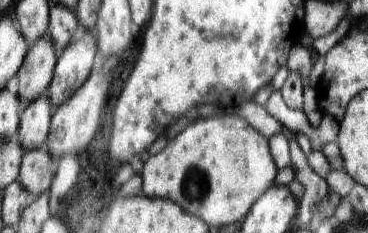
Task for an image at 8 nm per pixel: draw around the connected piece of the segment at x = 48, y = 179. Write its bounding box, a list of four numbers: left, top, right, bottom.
[20,148,60,198]

